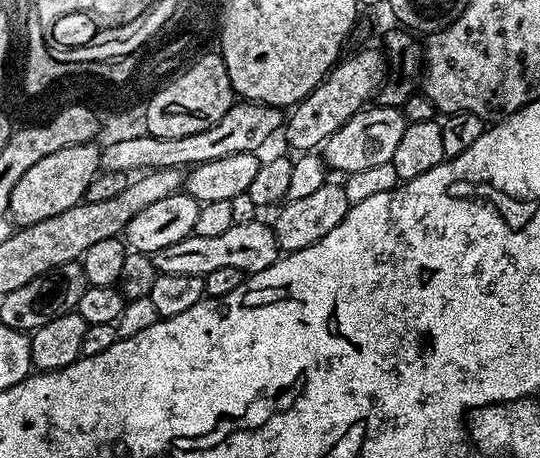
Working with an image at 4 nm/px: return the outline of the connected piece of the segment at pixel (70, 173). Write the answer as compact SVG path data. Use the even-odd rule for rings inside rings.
M95 143L75 144L54 154L46 154L42 162L34 162L34 166L30 166L30 170L26 170L22 178L18 178L18 186L14 186L14 194L10 194L8 216L13 220L13 225L23 226L42 222L80 203L90 182L96 177L97 172L101 171L100 154L101 149Z

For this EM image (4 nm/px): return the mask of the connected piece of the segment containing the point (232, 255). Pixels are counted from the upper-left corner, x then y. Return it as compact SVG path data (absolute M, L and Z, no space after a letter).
M257 218L250 222L232 224L230 230L218 234L215 238L202 238L190 235L182 242L174 242L174 246L166 246L162 250L151 253L152 264L157 273L169 272L170 274L194 274L205 276L210 270L218 270L222 266L234 266L246 274L266 270L279 260L282 249L276 240L276 230L271 223L263 224L263 219Z

